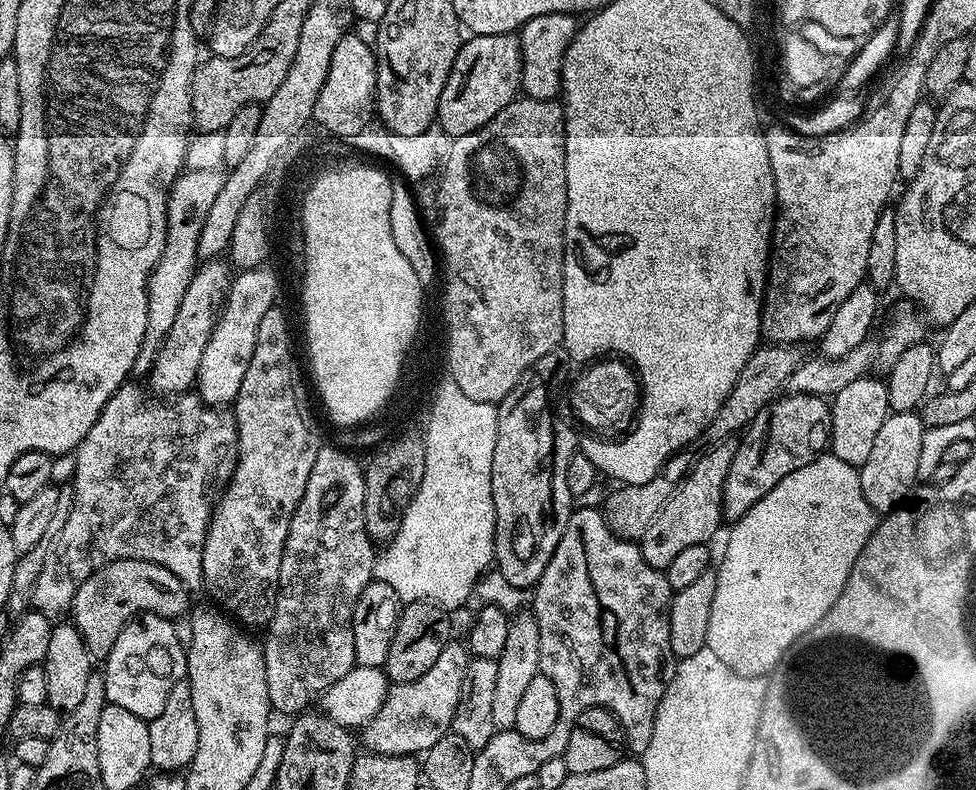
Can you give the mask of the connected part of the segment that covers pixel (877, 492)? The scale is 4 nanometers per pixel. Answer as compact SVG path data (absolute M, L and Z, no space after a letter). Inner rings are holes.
M892 412L886 422L882 422L866 462L859 465L862 494L876 513L887 514L913 495L918 484L918 458L922 455L924 429L924 421L916 412Z

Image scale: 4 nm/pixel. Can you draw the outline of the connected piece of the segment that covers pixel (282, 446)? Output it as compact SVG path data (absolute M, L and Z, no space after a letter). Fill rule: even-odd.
M280 306L266 310L266 314L262 314L262 322L258 322L258 342L254 342L250 366L246 366L242 386L238 386L234 415L240 451L236 453L234 474L212 509L206 546L202 550L202 588L217 600L215 603L233 621L248 630L264 630L274 618L286 534L290 530L294 510L298 502L302 502L306 482L310 482L310 470L314 470L314 462L322 447L321 441L316 441L300 405L300 384L296 381L296 360L292 357L292 332L288 329L288 316Z

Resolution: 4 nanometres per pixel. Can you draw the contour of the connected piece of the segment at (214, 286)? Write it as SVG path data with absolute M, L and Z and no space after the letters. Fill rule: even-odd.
M224 258L205 260L193 272L192 281L186 286L186 294L182 294L178 314L170 325L170 334L166 334L164 344L152 363L151 391L157 397L172 398L177 394L187 393L195 385L198 366L202 366L202 350L206 350L206 342L210 342L210 334L214 330L233 279L233 269Z

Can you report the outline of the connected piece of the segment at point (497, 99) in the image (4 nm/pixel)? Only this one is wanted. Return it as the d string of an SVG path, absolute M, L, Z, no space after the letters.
M488 32L485 36L472 36L469 40L467 37L454 58L446 86L442 86L442 98L436 111L438 127L449 138L455 138L486 126L486 122L490 122L490 118L494 118L498 110L517 99L521 91L521 74L520 42L515 35Z

